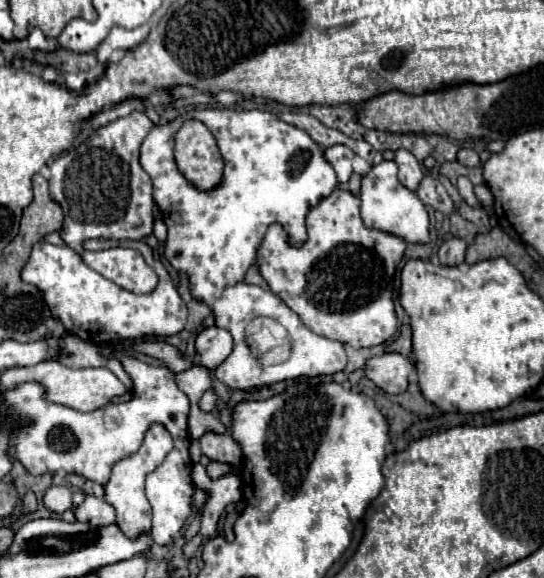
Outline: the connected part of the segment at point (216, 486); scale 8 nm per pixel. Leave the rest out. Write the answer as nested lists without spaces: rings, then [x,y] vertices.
[[[201,463],[193,465],[193,481],[207,495],[207,501],[201,507],[201,529],[199,529],[199,535],[209,539],[215,533],[215,529],[217,529],[219,517],[221,517],[225,505],[229,505],[233,501],[237,503],[241,499],[241,491],[239,491],[241,481],[233,473],[227,473],[221,479],[209,479]]]

